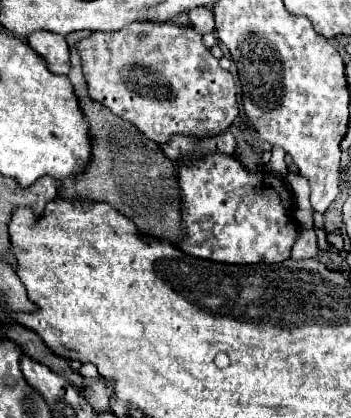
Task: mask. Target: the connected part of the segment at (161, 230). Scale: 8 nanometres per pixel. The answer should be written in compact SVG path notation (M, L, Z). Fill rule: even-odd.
M73 32L65 40L71 52L71 72L67 74L73 90L79 98L79 106L83 114L89 118L91 134L93 134L93 166L89 166L89 174L81 178L81 182L59 182L61 194L67 200L77 202L105 202L125 218L133 220L141 234L167 240L173 246L179 246L185 238L183 212L181 212L181 192L179 192L179 168L177 160L171 160L163 154L159 144L145 138L131 122L115 116L109 108L95 102L87 94L87 82L81 72L81 56L77 52L77 42L89 38L91 32Z

